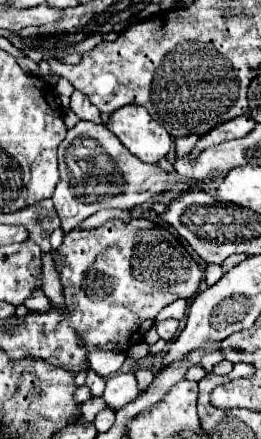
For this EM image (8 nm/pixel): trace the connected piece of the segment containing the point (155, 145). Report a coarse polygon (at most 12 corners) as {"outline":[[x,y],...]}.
{"outline":[[143,107],[117,109],[107,127],[135,157],[159,163],[171,135]]}

